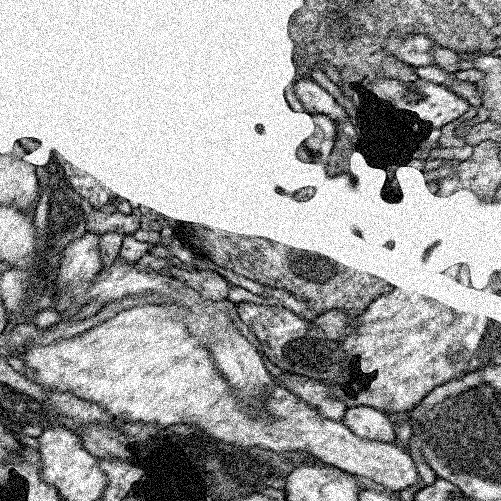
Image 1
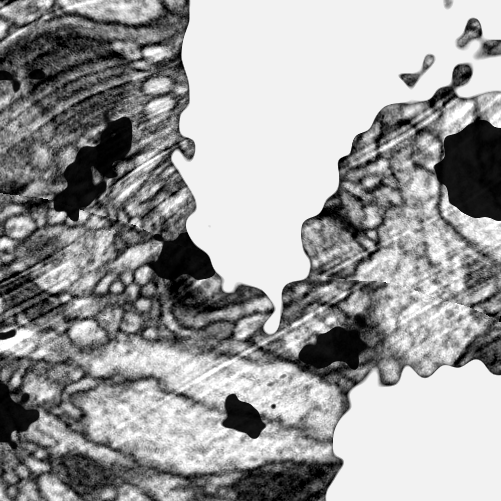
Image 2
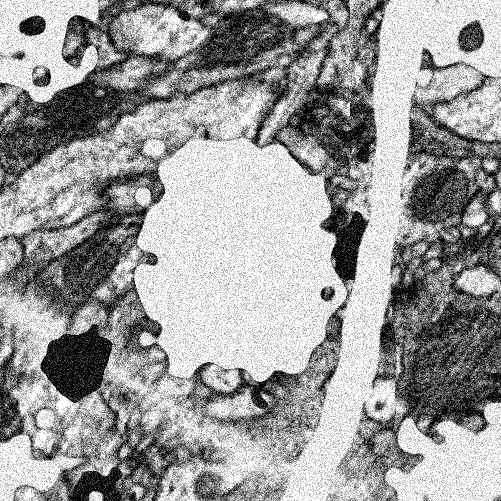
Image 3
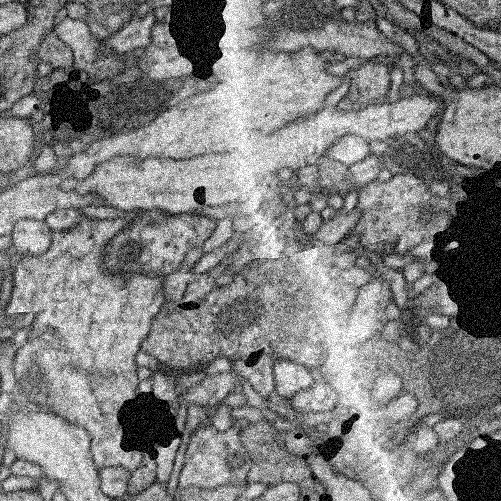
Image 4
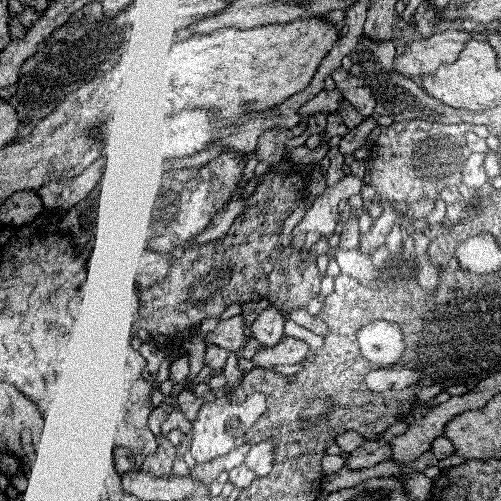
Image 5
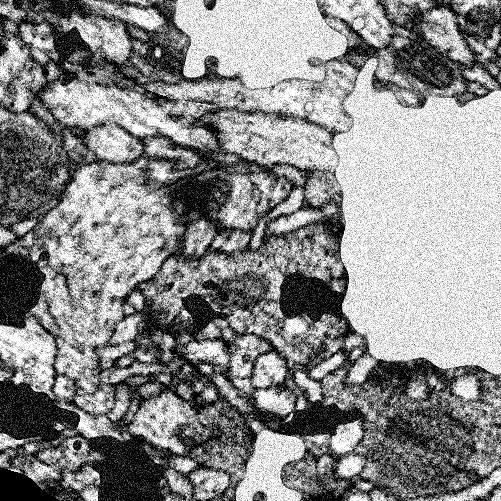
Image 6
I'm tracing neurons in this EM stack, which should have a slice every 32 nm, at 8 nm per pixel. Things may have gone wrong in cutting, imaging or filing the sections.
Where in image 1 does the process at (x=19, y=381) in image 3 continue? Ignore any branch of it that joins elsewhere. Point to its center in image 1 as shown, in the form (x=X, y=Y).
(x=447, y=312)

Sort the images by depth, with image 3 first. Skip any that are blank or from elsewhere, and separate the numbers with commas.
3, 5, 1, 6, 2, 4

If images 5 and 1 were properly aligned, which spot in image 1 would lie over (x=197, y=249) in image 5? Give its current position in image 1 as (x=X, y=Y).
(x=304, y=304)

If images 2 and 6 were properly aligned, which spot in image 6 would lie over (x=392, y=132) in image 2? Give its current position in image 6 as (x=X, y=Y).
(x=101, y=405)

